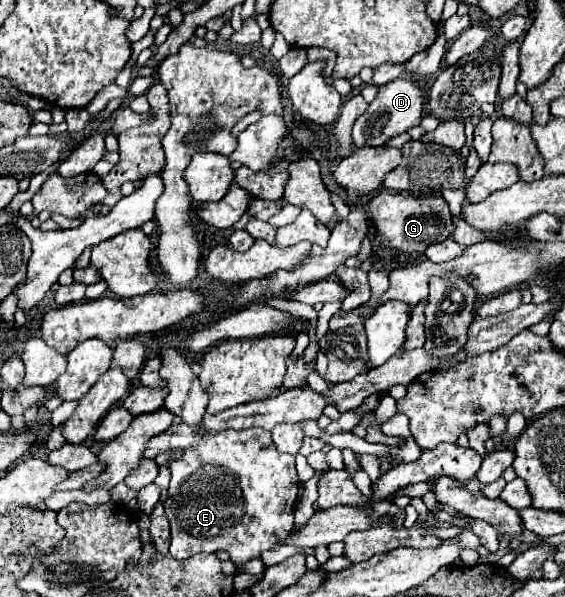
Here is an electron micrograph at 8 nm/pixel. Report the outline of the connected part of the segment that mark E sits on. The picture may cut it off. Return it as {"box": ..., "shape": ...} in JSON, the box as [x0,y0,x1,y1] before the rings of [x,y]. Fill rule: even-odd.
{"box":[164,431,300,563],"shape":[[[222,431],[188,447],[180,461],[170,463],[170,471],[172,479],[164,507],[170,521],[170,555],[174,559],[188,559],[196,553],[226,551],[232,563],[246,563],[250,559],[260,559],[264,551],[274,549],[288,539],[294,525],[294,503],[298,499],[300,481],[294,469],[294,455],[280,453],[272,443],[270,431]]]}

